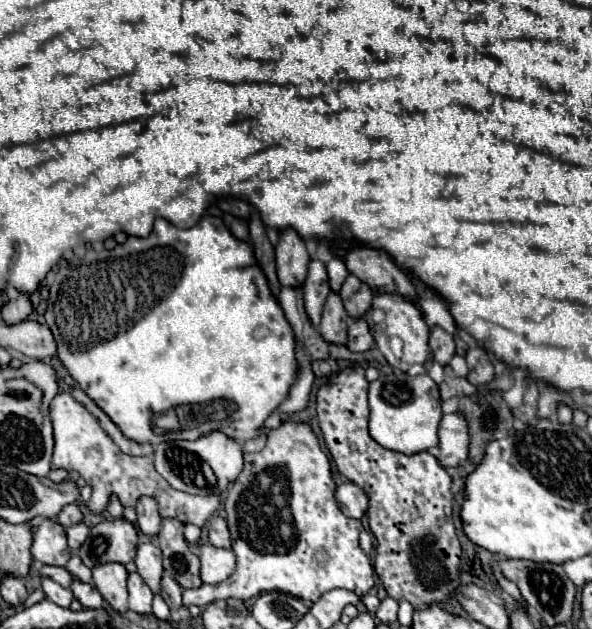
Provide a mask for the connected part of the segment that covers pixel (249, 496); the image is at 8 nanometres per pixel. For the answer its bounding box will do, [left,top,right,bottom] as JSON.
[183,422,375,610]

